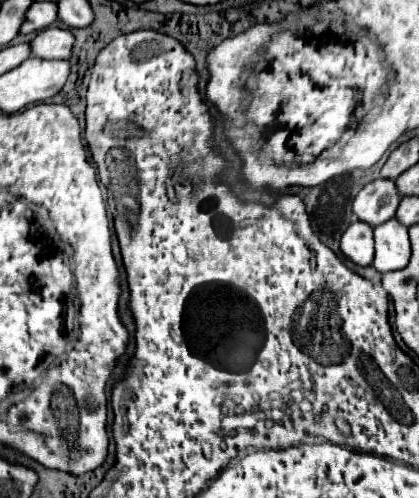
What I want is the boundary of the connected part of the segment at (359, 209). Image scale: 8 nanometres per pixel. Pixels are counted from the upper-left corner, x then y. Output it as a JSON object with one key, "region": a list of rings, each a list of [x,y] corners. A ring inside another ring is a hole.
{"region":[[[376,178],[374,182],[366,184],[358,192],[358,196],[354,198],[352,210],[358,216],[358,220],[378,226],[396,214],[400,200],[402,200],[402,196],[400,196],[394,180]]]}

